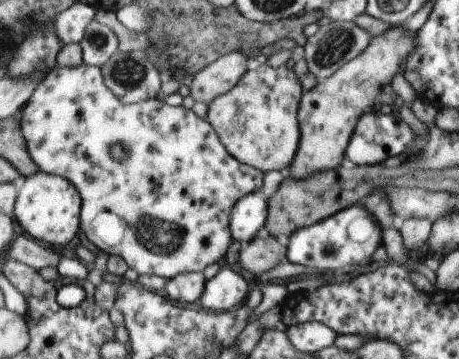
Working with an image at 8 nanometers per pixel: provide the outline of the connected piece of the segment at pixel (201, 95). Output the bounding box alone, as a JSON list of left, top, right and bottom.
[191,52,249,106]

